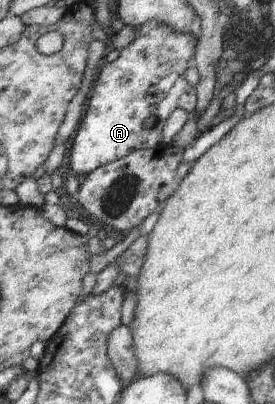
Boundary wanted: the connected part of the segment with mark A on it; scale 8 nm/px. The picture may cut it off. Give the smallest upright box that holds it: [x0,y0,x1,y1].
[69,19,199,178]

